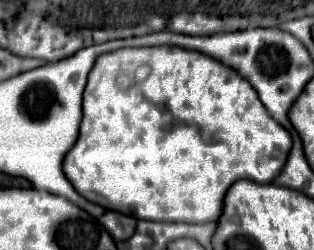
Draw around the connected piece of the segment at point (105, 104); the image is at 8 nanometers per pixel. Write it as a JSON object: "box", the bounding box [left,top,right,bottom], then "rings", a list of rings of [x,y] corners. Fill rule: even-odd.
{"box":[64,46,292,224],"rings":[[[154,46],[154,48],[122,48],[116,52],[102,54],[90,76],[88,86],[84,92],[84,118],[80,126],[80,136],[74,144],[74,148],[64,158],[64,174],[72,182],[78,194],[82,194],[86,200],[96,202],[104,206],[106,210],[124,212],[126,216],[136,216],[140,220],[164,220],[164,222],[186,222],[186,224],[204,224],[204,222],[216,222],[222,216],[224,208],[224,196],[228,188],[242,178],[258,180],[260,184],[270,184],[284,168],[288,154],[292,148],[292,136],[290,132],[272,120],[264,104],[260,102],[256,90],[250,86],[250,82],[240,76],[234,68],[222,64],[220,60],[212,56],[204,56],[196,50],[184,50],[178,46]]]}

